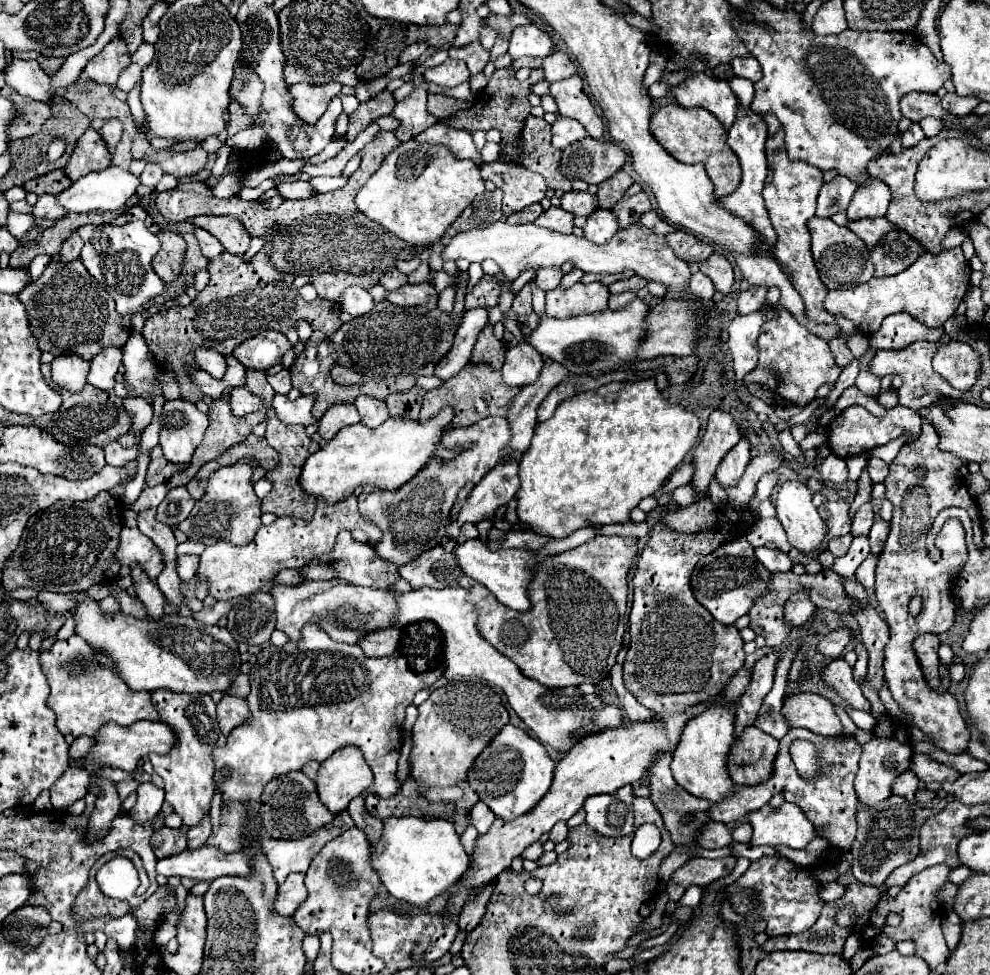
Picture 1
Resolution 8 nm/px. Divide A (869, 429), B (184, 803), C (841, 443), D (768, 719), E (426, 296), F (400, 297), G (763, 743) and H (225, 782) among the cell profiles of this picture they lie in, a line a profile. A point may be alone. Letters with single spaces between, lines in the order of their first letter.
A C
B
D
E F
G
H

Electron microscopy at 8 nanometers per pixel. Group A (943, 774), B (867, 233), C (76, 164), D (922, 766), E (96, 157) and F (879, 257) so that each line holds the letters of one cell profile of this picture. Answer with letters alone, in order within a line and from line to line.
A D
B
C E
F

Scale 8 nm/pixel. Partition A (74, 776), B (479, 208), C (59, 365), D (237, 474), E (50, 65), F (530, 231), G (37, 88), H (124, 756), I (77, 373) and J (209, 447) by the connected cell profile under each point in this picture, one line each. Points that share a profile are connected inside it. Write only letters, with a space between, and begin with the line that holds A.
A
B
C I
D
E
F
G
H
J

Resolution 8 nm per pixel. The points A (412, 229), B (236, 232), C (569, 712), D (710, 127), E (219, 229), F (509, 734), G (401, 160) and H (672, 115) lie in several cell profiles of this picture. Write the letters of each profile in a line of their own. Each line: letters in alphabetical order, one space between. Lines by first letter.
A G
B E
C
D H
F

